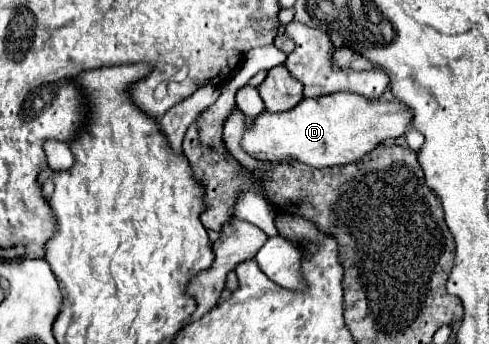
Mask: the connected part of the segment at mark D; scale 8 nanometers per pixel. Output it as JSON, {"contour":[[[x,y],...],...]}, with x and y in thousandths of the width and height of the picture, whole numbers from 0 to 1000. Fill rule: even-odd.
{"contour":[[[675,273],[663,285],[622,285],[593,326],[548,326],[524,337],[499,378],[491,424],[515,459],[540,471],[622,471],[642,488],[724,471],[769,419],[822,395],[843,343],[822,297],[757,297],[732,273]]]}

